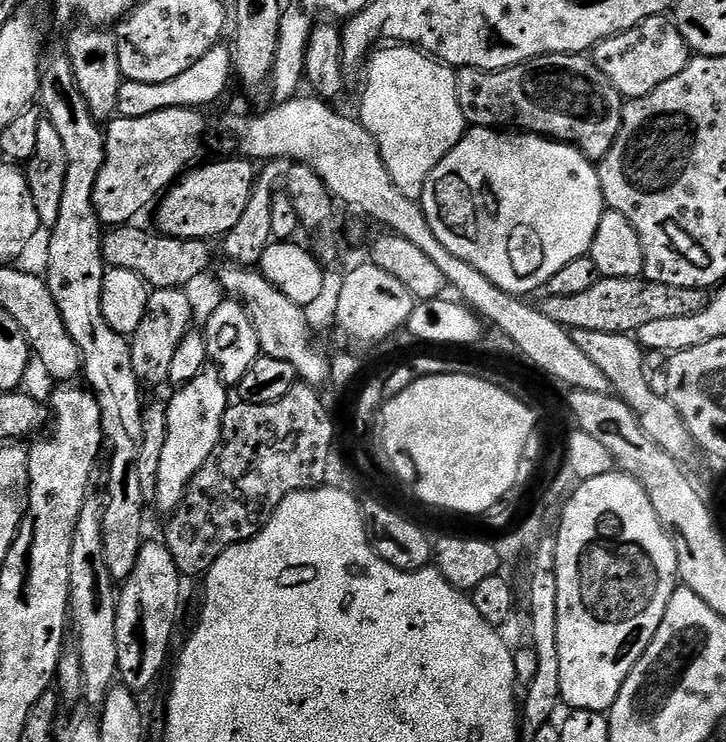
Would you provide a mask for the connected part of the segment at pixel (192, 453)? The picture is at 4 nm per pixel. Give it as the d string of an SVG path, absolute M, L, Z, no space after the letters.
M211 366L190 378L190 382L179 385L173 392L176 393L166 400L166 446L159 459L157 496L154 501L154 508L164 512L163 514L175 512L194 474L202 470L210 454L214 454L214 450L220 445L222 422L230 406L229 385L222 382L222 374L218 374L218 370Z

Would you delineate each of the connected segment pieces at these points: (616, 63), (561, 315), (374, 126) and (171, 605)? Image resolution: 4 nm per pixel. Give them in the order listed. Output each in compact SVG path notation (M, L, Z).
M667 15L651 16L638 26L626 30L622 34L614 34L601 40L590 53L590 58L606 74L606 78L628 100L637 100L650 90L658 90L662 82L670 82L670 78L682 74L690 59L690 49L678 30L675 19Z
M598 278L583 294L543 297L542 310L546 318L569 330L599 330L601 334L627 336L635 334L649 322L666 318L686 318L702 311L710 299L702 288L683 288L643 278Z
M384 46L373 51L366 64L368 77L358 113L360 123L378 142L394 186L414 201L423 197L434 166L458 146L466 131L462 106L458 106L456 72L428 56L427 51L416 46Z
M149 539L140 547L138 562L118 592L118 680L133 694L141 694L160 676L168 660L176 615L180 612L182 577L167 543Z

